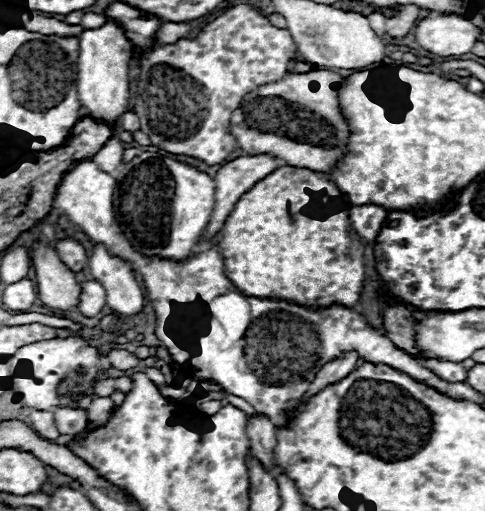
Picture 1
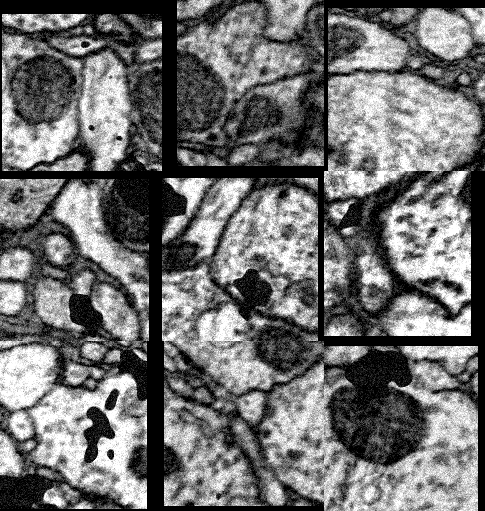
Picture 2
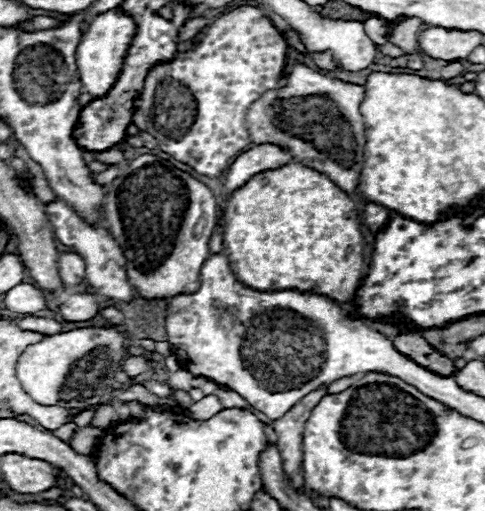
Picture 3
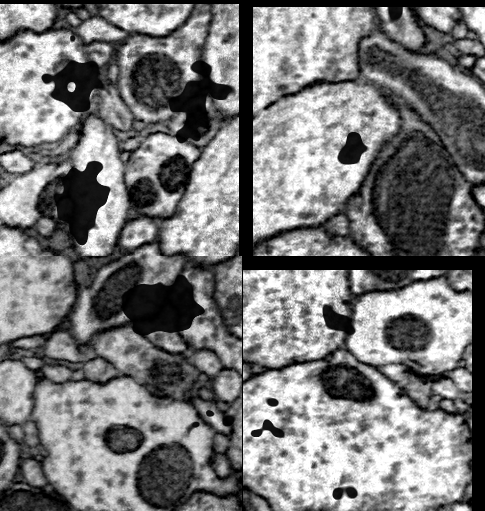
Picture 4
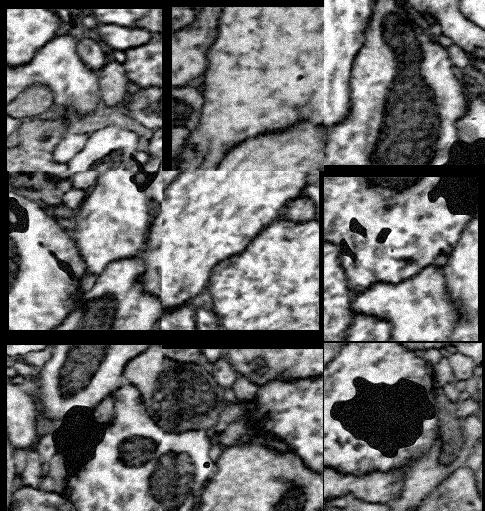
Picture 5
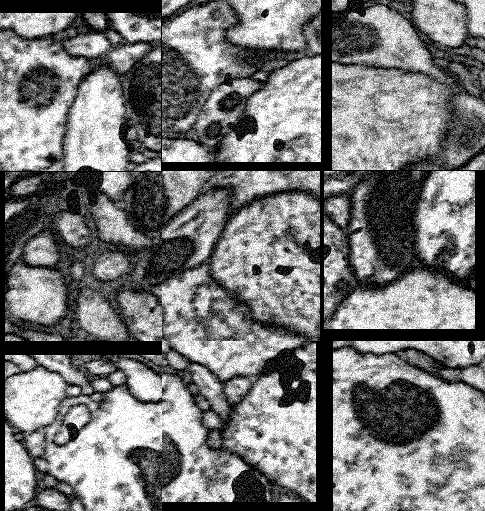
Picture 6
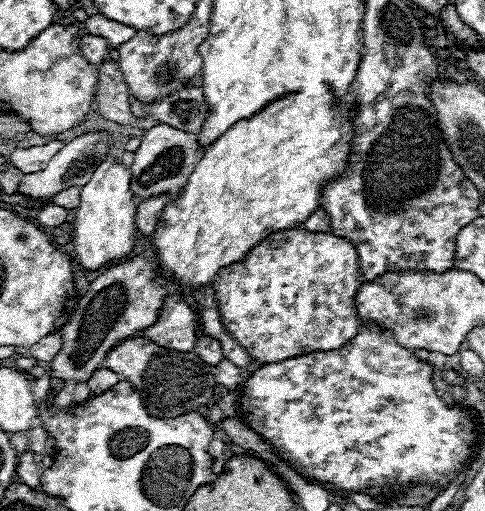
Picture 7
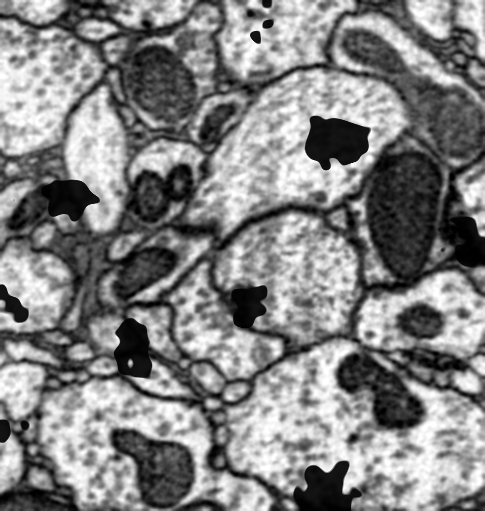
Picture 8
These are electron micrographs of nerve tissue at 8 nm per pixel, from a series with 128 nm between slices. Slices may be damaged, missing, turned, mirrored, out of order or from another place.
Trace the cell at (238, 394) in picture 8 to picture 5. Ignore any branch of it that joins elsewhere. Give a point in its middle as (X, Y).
(225, 375)

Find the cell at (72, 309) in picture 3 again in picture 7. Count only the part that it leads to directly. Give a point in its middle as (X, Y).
(148, 214)

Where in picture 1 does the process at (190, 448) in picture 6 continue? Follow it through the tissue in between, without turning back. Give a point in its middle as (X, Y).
(189, 472)

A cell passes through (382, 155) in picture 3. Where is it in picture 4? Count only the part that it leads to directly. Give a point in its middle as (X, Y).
(294, 165)

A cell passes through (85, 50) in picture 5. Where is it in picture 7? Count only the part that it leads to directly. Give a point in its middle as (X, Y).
(94, 49)

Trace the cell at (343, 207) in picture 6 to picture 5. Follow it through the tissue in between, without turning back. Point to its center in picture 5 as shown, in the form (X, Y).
(299, 210)

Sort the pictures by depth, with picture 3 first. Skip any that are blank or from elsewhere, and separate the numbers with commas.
3, 1, 2, 6, 8, 4, 7, 5

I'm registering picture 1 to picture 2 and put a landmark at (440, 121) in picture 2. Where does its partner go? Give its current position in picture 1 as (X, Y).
(436, 114)

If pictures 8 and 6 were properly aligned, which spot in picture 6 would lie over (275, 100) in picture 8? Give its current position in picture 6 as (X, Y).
(272, 91)

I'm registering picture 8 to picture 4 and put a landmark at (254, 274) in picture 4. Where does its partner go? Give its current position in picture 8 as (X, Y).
(268, 260)

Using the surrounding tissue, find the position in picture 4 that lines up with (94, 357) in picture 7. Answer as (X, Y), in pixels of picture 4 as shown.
(93, 356)

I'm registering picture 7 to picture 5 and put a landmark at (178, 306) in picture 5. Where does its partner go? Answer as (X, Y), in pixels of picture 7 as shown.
(183, 317)

